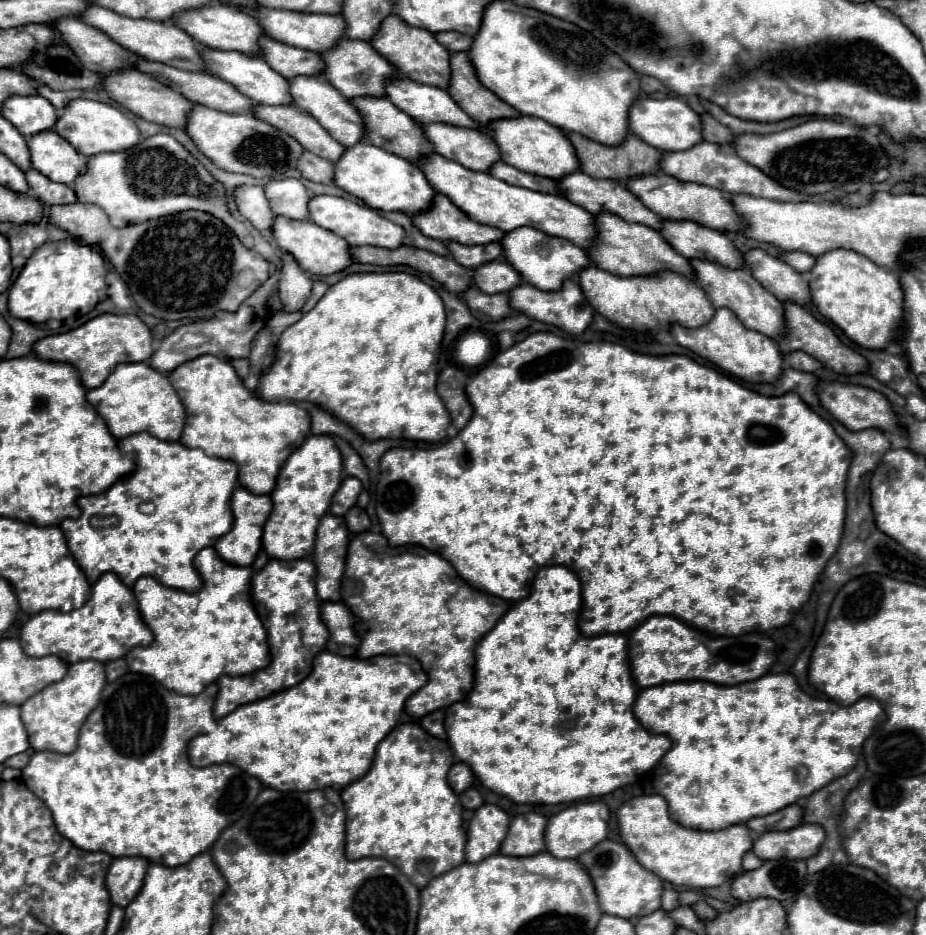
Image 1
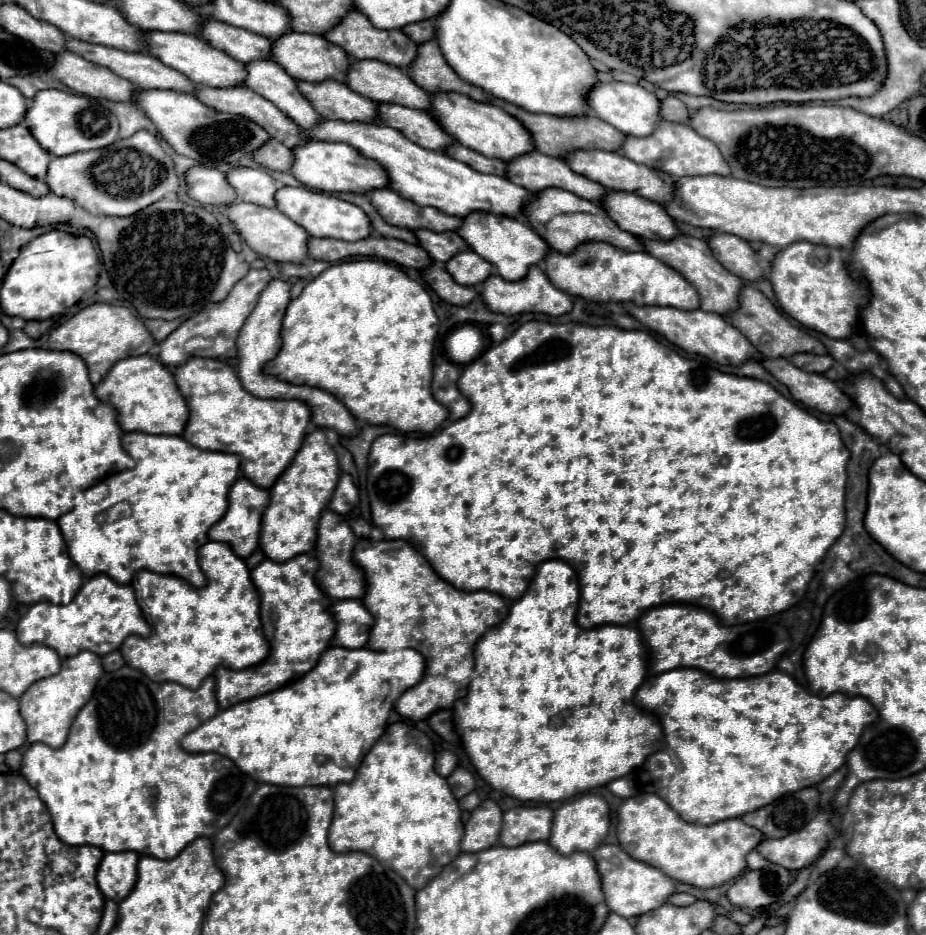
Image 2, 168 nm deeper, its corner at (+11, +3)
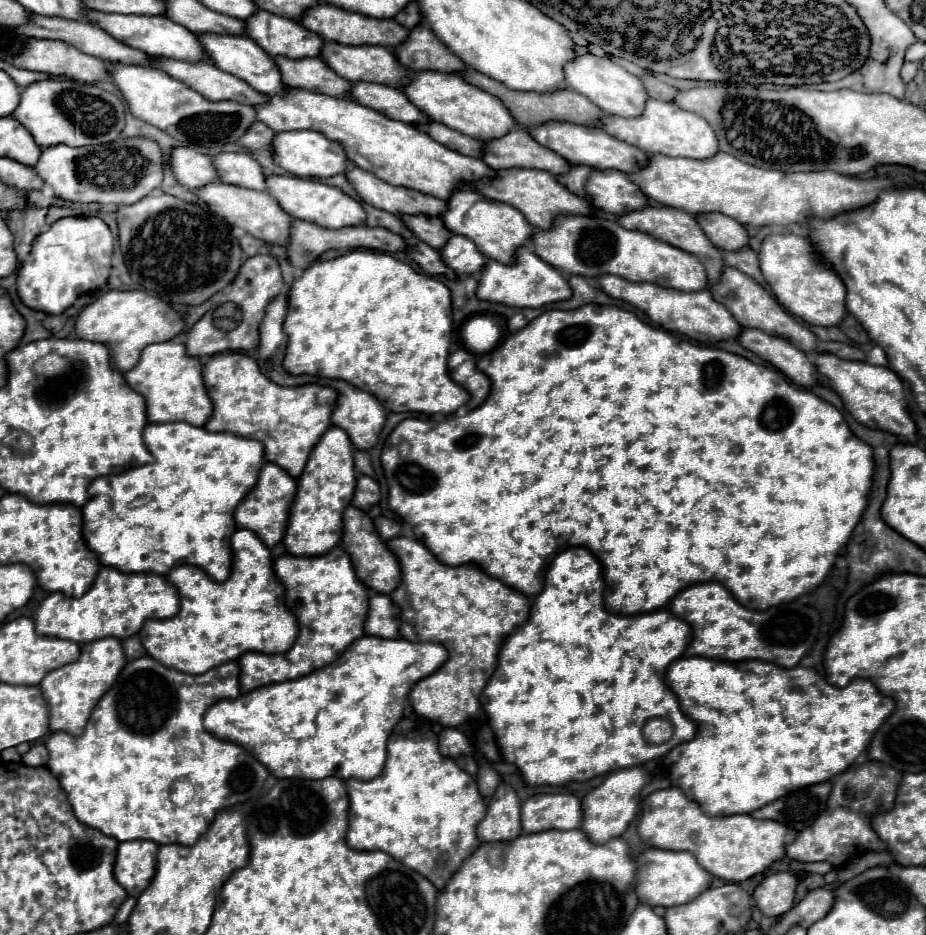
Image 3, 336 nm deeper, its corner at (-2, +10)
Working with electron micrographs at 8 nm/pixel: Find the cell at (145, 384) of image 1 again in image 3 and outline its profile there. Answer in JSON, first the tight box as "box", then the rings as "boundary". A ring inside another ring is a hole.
{"box":[125,342,213,426],"boundary":[[[181,342],[149,344],[141,352],[141,360],[129,372],[125,372],[127,384],[145,396],[149,422],[189,422],[193,426],[205,426],[213,412],[213,402],[203,382],[203,362],[189,356]]]}

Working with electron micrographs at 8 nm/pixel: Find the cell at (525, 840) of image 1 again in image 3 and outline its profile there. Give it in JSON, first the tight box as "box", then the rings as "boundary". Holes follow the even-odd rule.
{"box":[521,794,581,832],"boundary":[[[535,794],[521,808],[523,832],[581,828],[581,798],[573,794]]]}

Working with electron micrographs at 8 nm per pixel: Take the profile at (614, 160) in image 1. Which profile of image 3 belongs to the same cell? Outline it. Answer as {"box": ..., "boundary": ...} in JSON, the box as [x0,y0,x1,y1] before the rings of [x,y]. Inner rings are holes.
{"box":[461,70,605,126],"boundary":[[[463,70],[461,72],[461,78],[467,80],[469,84],[485,90],[487,94],[499,98],[505,108],[509,110],[509,114],[515,118],[517,124],[521,126],[535,126],[535,124],[541,124],[541,122],[549,122],[549,120],[559,120],[559,122],[573,122],[573,124],[583,124],[583,126],[589,126],[593,122],[597,122],[601,116],[605,116],[605,112],[601,112],[601,108],[597,108],[593,102],[585,100],[585,96],[569,90],[569,88],[561,88],[561,90],[553,90],[553,92],[545,92],[545,94],[539,94],[539,92],[517,92],[517,90],[509,90],[505,84],[477,72],[477,70]]]}

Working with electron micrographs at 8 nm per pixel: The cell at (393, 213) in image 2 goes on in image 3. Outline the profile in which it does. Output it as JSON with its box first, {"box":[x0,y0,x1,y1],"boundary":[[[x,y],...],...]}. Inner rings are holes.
{"box":[345,166,445,216],"boundary":[[[357,166],[345,170],[345,178],[355,188],[355,192],[361,196],[363,202],[373,204],[375,208],[399,214],[423,214],[423,216],[439,216],[445,210],[445,200],[439,200],[435,196],[403,188],[403,186],[391,186],[379,178],[375,178],[371,172],[365,172]]]}

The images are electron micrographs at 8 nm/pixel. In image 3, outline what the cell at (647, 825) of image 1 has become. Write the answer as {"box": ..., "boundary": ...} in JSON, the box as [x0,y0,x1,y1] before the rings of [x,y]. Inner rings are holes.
{"box":[637,788,797,882],"boundary":[[[679,788],[657,790],[643,800],[637,832],[653,848],[693,852],[707,872],[729,882],[743,882],[763,874],[773,862],[785,858],[785,846],[797,838],[793,828],[775,820],[757,820],[749,814],[709,816]]]}

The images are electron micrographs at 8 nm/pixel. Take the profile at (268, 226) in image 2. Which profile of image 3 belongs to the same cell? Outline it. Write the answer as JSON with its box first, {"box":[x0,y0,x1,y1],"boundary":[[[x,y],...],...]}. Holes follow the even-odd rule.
{"box":[193,182,293,246],"boundary":[[[209,182],[193,192],[201,202],[209,206],[211,212],[227,220],[231,226],[239,226],[247,234],[269,244],[285,246],[285,240],[289,240],[289,220],[293,218],[267,192],[257,192],[249,188],[233,188],[233,184],[221,184],[221,182]]]}

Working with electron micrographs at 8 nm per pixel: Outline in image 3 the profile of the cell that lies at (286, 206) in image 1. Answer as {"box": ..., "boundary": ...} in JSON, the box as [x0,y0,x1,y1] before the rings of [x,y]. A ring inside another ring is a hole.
{"box":[211,152,265,190],"boundary":[[[221,152],[211,160],[221,182],[265,190],[265,174],[261,172],[259,162],[253,160],[247,152]]]}

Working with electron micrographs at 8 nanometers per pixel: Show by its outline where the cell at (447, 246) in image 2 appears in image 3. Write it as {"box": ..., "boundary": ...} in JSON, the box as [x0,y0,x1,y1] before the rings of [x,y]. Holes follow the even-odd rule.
{"box":[399,214,451,250],"boundary":[[[413,214],[413,216],[399,216],[401,222],[423,242],[427,242],[431,248],[439,250],[445,240],[451,236],[449,230],[445,230],[441,218],[433,218],[433,216],[421,216],[421,214]]]}

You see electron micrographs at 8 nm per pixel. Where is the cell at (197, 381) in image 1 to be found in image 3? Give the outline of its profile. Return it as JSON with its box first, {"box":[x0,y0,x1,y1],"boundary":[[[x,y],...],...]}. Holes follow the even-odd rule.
{"box":[203,352,337,478],"boundary":[[[225,352],[215,354],[203,368],[203,378],[207,392],[213,400],[213,414],[207,420],[205,428],[209,432],[233,432],[237,436],[245,438],[257,438],[265,444],[265,458],[269,462],[275,462],[283,470],[289,472],[289,476],[299,478],[307,458],[317,444],[317,440],[325,434],[325,430],[331,426],[331,414],[337,406],[337,390],[333,386],[321,386],[321,384],[303,384],[303,386],[279,386],[273,384],[261,370],[259,364],[241,352]]]}

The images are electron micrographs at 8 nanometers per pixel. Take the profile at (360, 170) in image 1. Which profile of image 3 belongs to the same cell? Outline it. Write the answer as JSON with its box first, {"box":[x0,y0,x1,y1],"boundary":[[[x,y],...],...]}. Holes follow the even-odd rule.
{"box":[273,130,347,178],"boundary":[[[289,130],[289,132],[277,132],[273,142],[273,162],[287,172],[301,176],[301,178],[329,178],[335,174],[343,174],[347,168],[347,156],[339,142],[331,142],[319,132],[313,130]]]}

